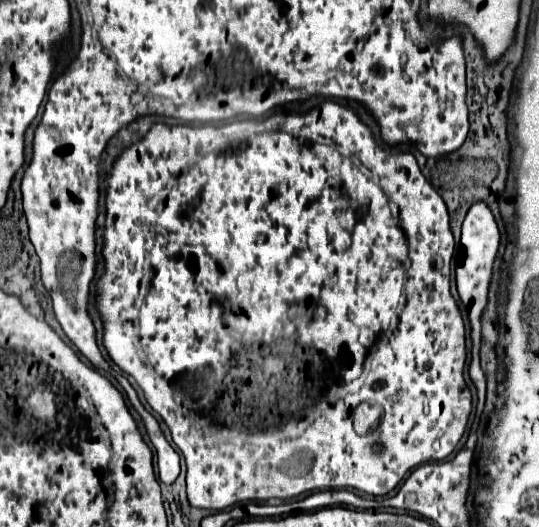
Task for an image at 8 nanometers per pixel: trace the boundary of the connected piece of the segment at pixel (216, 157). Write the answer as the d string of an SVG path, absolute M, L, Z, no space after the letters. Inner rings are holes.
M326 101L306 115L276 113L264 121L234 121L222 127L212 127L212 123L152 125L144 139L130 145L108 171L104 239L102 255L106 271L98 279L96 299L104 321L104 345L112 361L136 379L148 405L168 425L172 441L186 461L186 493L192 507L222 511L245 501L265 502L272 498L289 501L302 493L322 489L356 489L382 497L414 467L446 459L464 435L472 409L472 395L462 375L466 361L464 321L450 295L454 237L446 205L420 173L414 155L392 155L382 149L352 109ZM364 167L370 175L362 173ZM388 199L398 205L400 223L394 219ZM402 293L406 305L398 317L398 327L390 333L390 321ZM140 295L142 305L138 307L136 301ZM334 385L344 387L332 390ZM366 399L382 405L384 415L374 431L358 435L352 427L352 409Z

